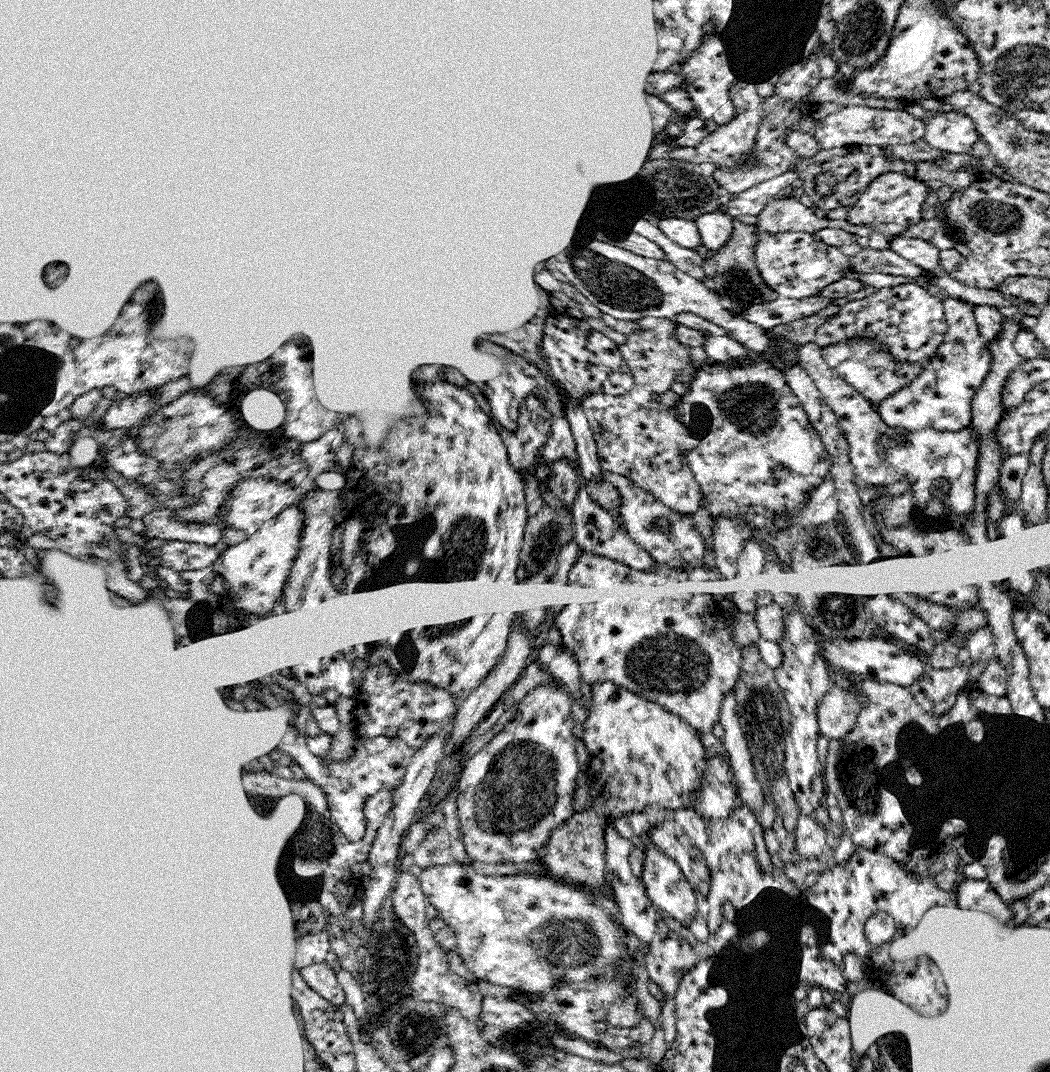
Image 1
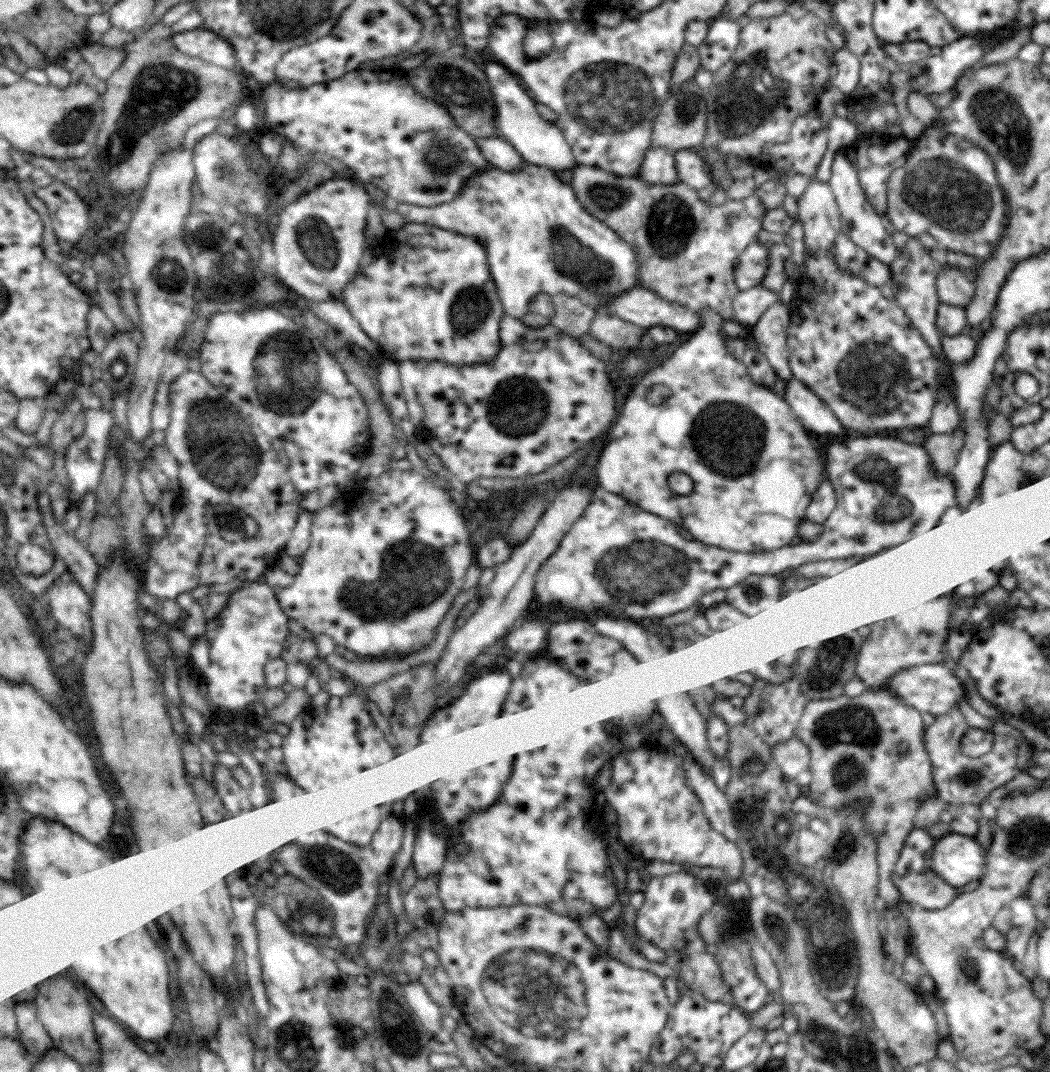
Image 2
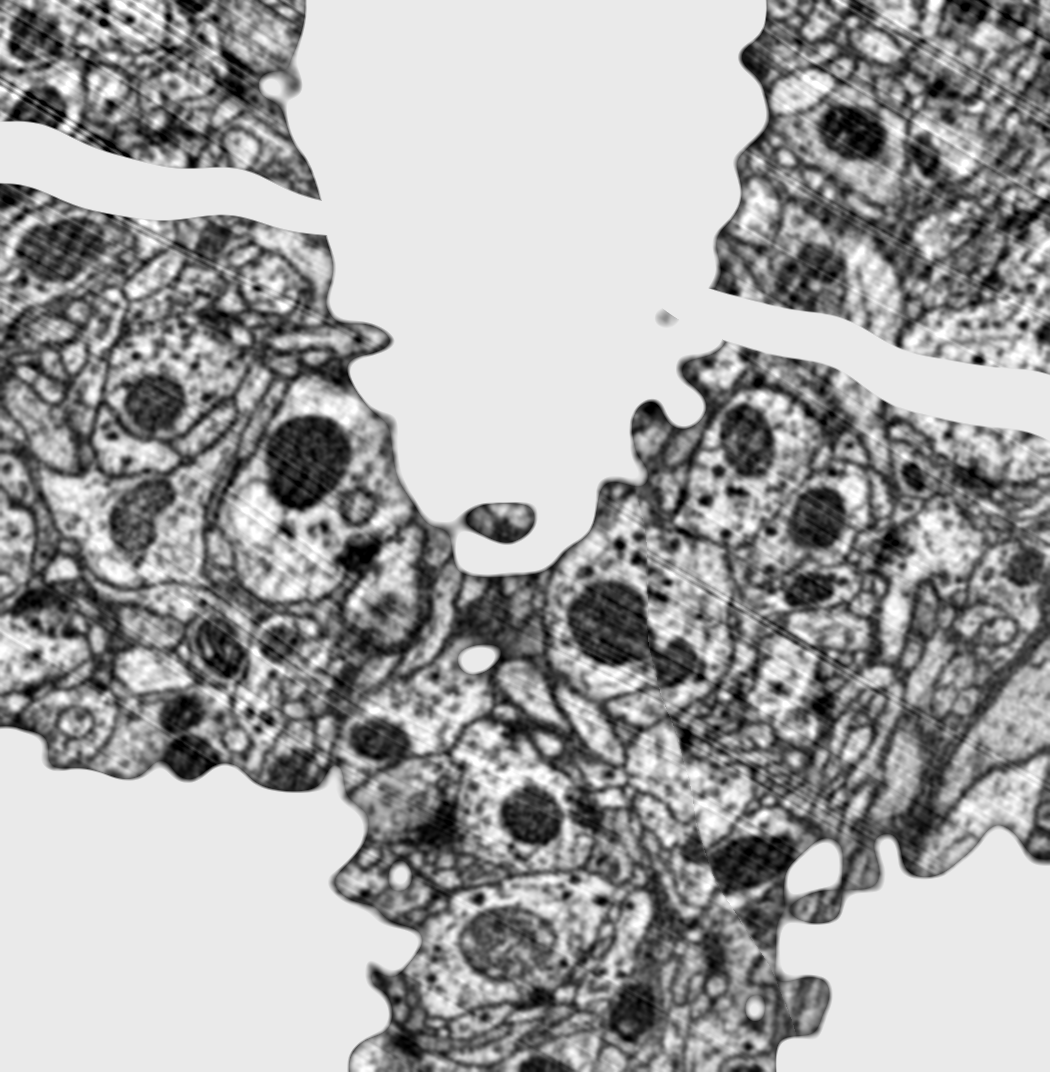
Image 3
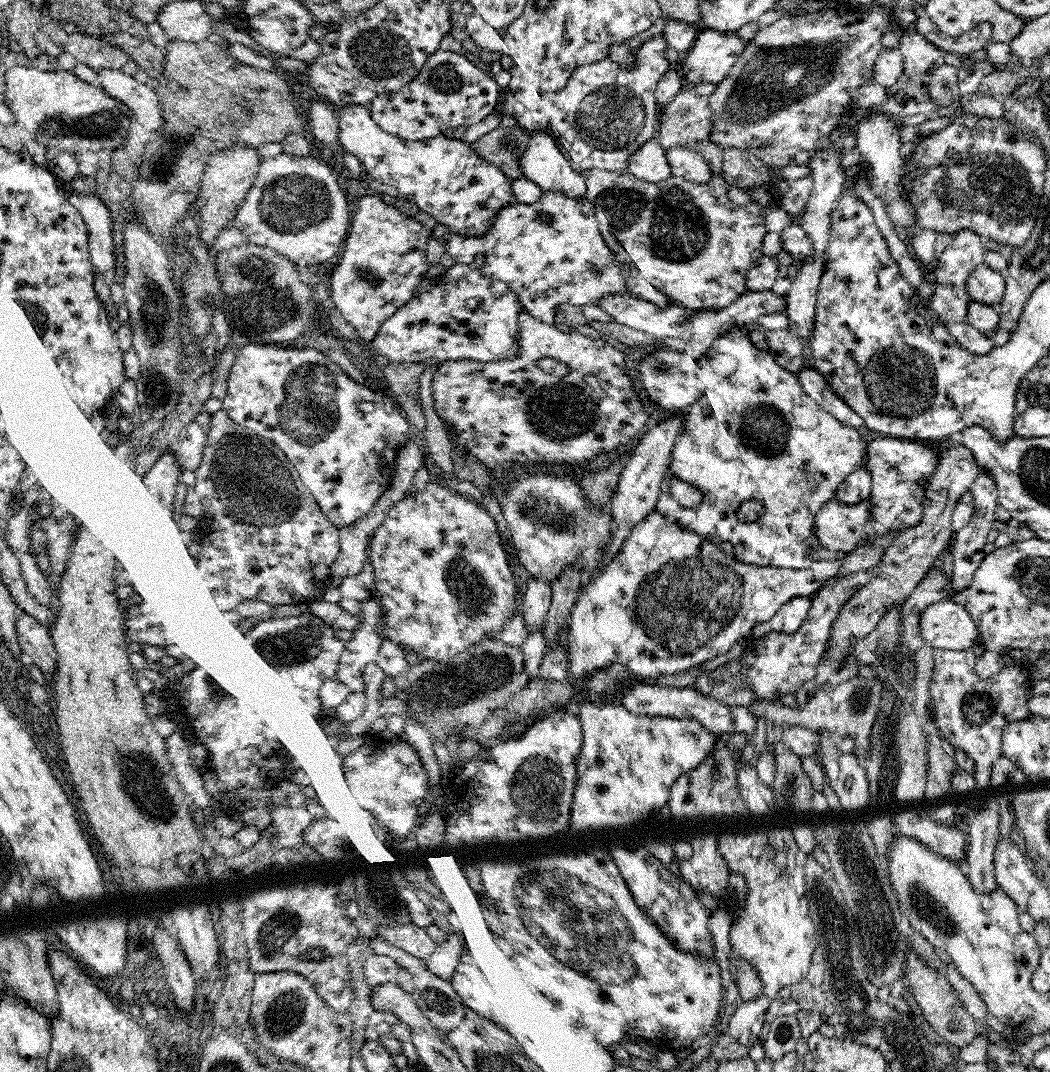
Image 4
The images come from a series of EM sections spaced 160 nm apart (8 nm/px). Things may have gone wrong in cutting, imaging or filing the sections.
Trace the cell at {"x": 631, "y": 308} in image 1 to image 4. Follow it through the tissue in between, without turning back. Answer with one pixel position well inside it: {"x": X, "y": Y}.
{"x": 558, "y": 262}

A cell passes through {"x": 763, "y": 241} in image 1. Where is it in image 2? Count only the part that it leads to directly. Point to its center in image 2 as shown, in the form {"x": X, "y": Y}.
{"x": 752, "y": 265}

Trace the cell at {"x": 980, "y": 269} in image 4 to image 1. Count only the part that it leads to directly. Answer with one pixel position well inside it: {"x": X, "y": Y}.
{"x": 1034, "y": 290}

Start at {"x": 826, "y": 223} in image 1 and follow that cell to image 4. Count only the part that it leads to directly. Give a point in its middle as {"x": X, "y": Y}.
{"x": 668, "y": 234}

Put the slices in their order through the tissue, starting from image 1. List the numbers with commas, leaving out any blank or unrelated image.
1, 3, 2, 4

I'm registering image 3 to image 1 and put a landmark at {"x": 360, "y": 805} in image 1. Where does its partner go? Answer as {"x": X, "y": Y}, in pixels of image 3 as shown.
{"x": 679, "y": 796}

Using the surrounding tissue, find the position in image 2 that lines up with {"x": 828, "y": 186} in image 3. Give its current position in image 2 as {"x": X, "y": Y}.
{"x": 192, "y": 146}

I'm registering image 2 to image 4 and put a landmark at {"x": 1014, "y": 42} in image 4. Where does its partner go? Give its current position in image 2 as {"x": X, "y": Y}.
{"x": 952, "y": 50}

